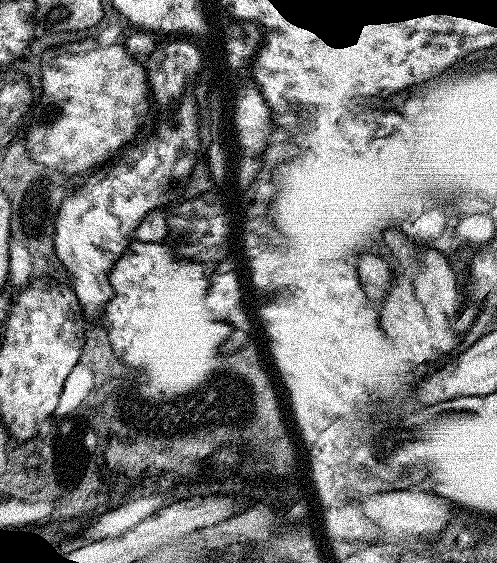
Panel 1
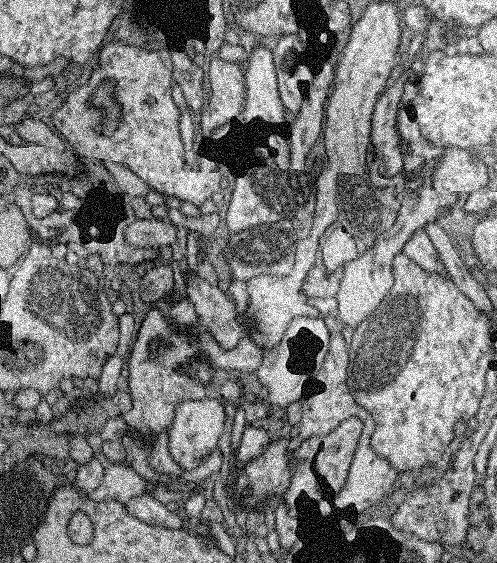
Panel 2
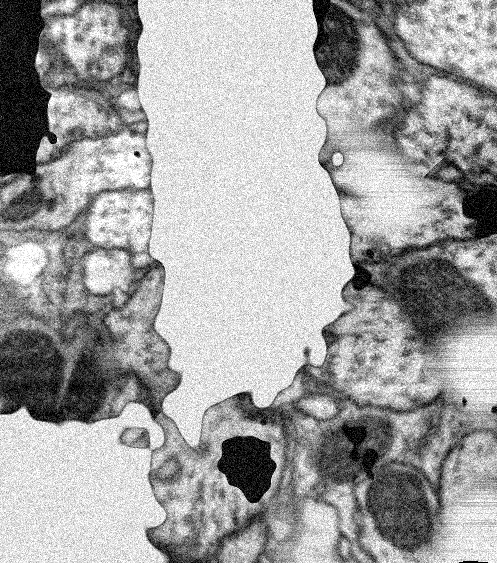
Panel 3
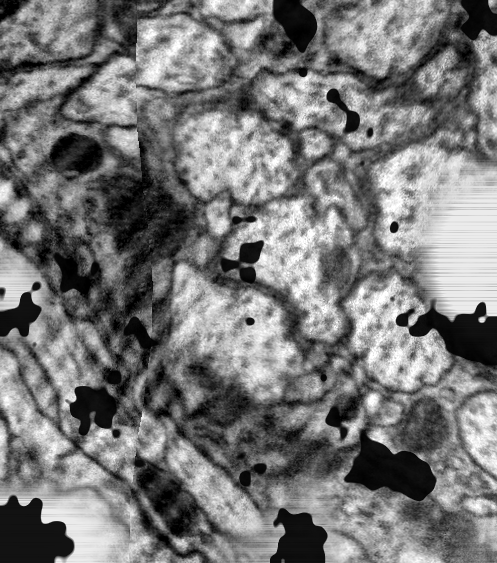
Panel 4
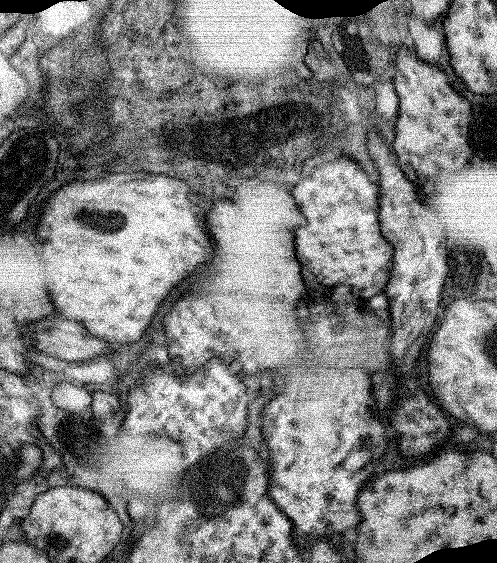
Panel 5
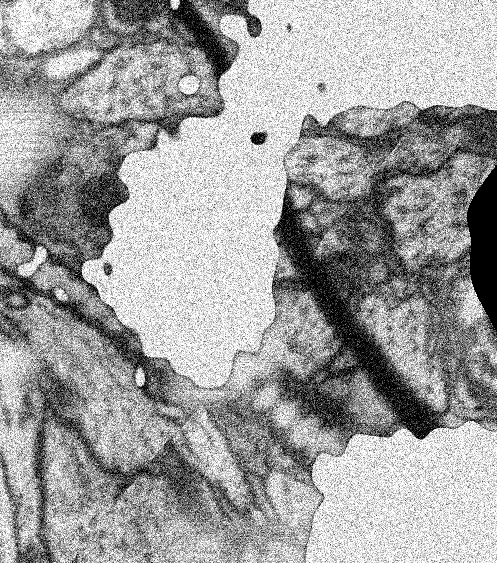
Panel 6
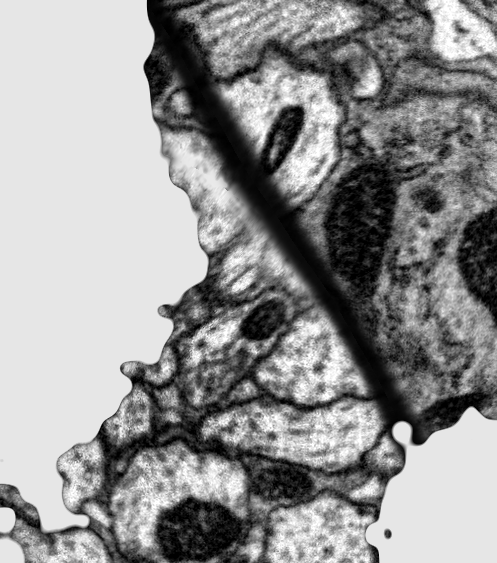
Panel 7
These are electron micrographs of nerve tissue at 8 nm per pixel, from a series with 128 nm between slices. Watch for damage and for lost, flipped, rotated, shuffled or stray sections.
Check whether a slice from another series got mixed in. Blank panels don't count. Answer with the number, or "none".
2

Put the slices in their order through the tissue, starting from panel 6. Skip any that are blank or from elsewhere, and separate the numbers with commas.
6, 4, 1, 5, 7, 3

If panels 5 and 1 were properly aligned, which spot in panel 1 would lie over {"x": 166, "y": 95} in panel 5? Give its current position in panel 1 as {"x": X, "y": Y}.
{"x": 262, "y": 496}

